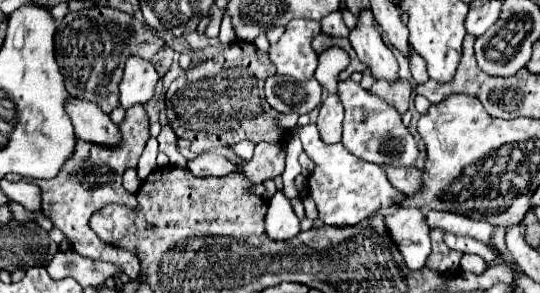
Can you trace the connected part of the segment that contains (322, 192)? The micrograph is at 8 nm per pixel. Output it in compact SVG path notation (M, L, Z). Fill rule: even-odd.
M309 123L303 127L299 126L299 137L301 137L305 153L315 163L313 173L307 179L307 189L313 197L313 201L319 209L319 217L323 219L325 225L337 225L337 227L355 225L375 211L395 207L405 197L401 191L397 191L391 185L391 181L387 179L387 173L379 165L355 157L353 153L349 153L343 147L343 143L325 145L319 137L317 125ZM339 165L345 165L349 169L349 173L339 173L339 169L341 169ZM359 169L365 169L367 173L371 173L371 179L369 179L369 175L361 177Z

